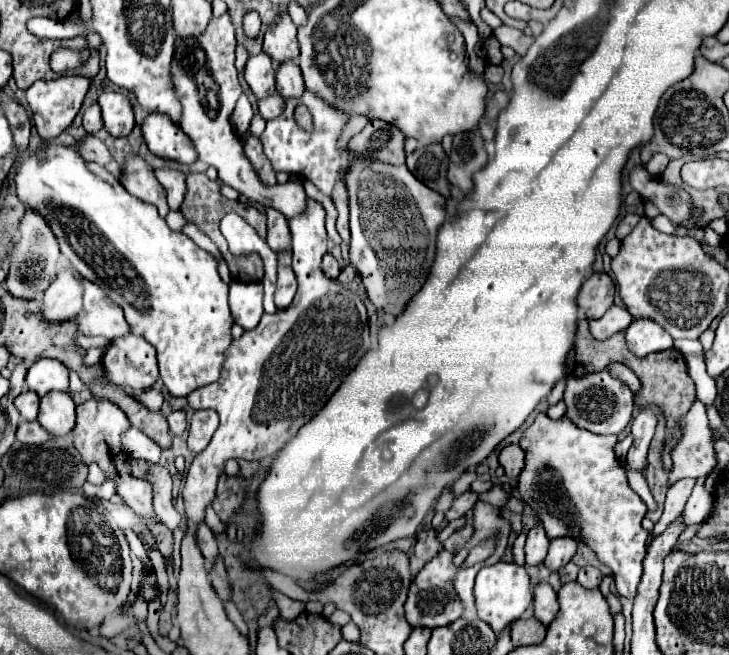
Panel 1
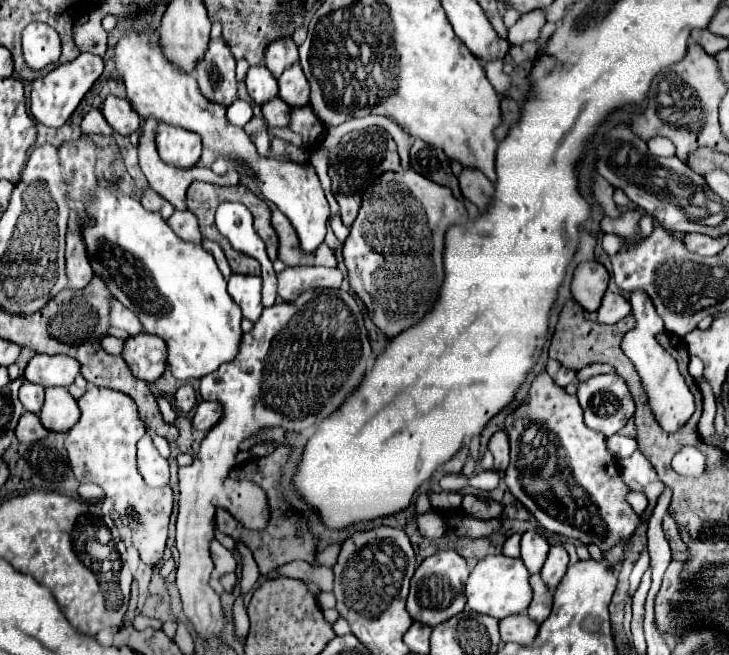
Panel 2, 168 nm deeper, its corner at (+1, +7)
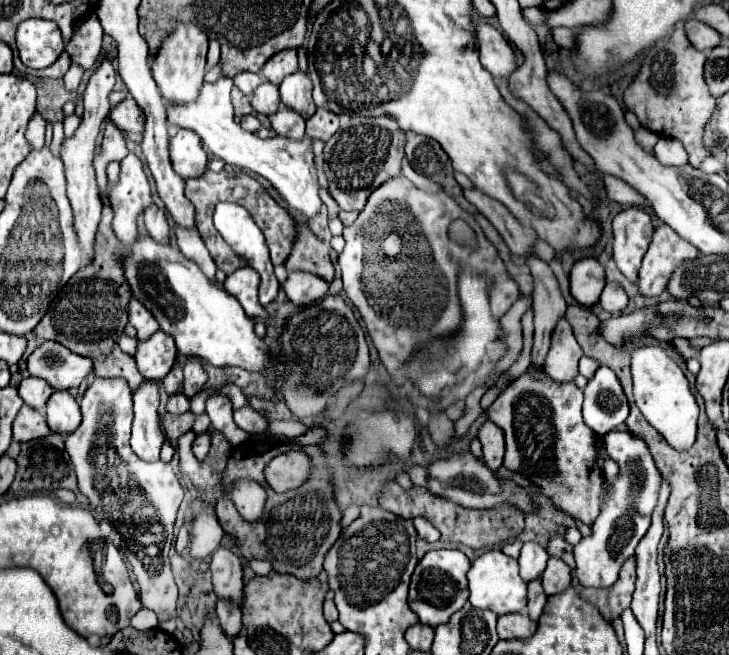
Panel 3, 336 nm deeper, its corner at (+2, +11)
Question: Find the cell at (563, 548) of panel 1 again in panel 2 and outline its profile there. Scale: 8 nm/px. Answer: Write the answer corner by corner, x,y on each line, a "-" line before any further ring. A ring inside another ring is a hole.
553,545
549,555
547,555
547,561
541,569
541,579
545,581
545,585
555,591
559,581
563,579
565,571
567,571
567,563
569,563
569,555
567,551
561,547
561,545

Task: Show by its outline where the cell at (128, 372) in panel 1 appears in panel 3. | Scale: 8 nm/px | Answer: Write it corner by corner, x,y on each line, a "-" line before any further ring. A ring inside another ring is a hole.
156,331
150,339
138,341
134,359
138,363
138,371
146,379
160,381
172,371
176,363
174,339
162,331

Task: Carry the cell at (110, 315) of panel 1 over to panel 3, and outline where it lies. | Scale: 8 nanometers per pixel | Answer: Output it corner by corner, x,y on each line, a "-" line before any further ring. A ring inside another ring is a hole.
130,299
130,305
128,305
128,321
136,327
138,339
146,339
146,337
154,335
160,329
158,323
156,323
156,319
142,305
138,305
136,299

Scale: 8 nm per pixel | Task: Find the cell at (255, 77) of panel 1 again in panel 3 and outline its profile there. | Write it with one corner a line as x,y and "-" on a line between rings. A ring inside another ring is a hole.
264,81
256,87
254,97
252,97
252,107
258,113
270,115
280,107
280,95
278,95
278,87
274,87
274,83

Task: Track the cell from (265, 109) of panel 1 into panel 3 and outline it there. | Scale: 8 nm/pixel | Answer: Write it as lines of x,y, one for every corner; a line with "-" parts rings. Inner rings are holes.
280,105
278,111
268,115
272,129
282,135
282,137
290,137
290,139
304,139
304,117
300,113
296,113
294,109

